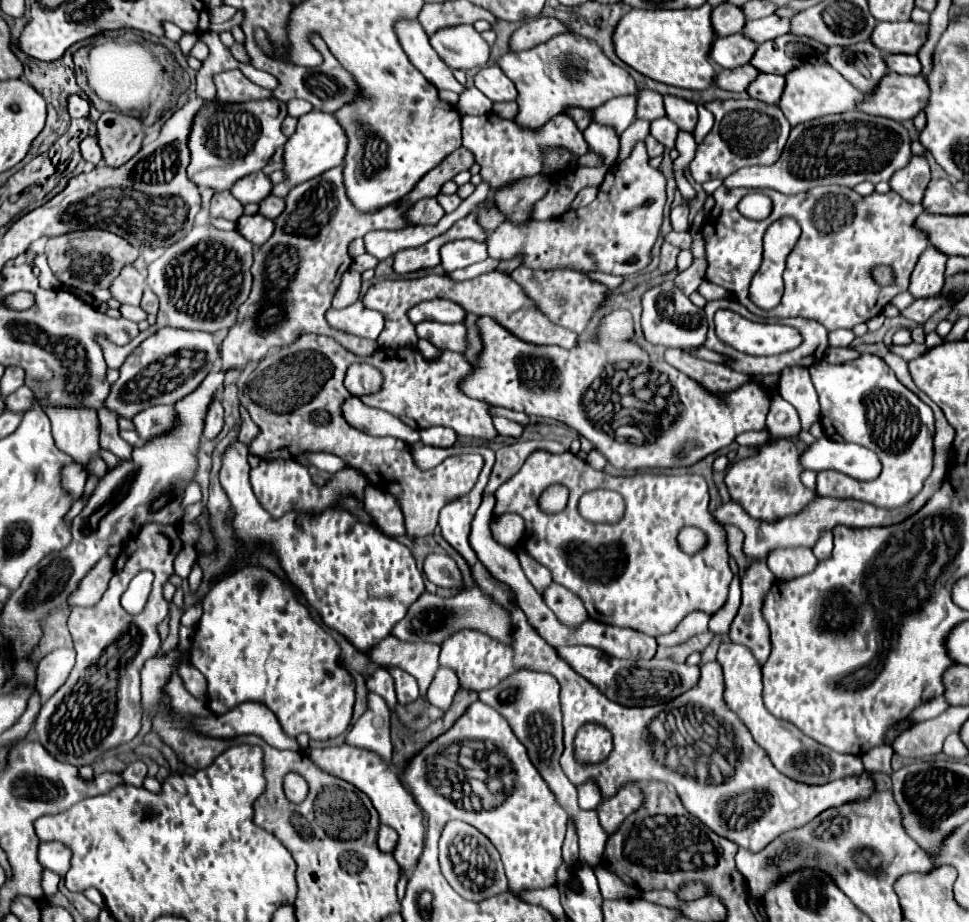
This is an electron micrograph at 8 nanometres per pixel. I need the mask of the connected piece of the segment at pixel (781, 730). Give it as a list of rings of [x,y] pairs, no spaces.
[[[722,642],[716,654],[716,660],[724,670],[724,682],[726,682],[724,698],[728,706],[742,718],[742,722],[752,732],[752,738],[770,754],[770,760],[782,774],[786,774],[788,778],[796,782],[820,784],[820,782],[832,782],[844,776],[854,776],[864,770],[860,756],[832,752],[830,748],[802,734],[794,724],[774,718],[766,710],[762,702],[762,666],[758,664],[758,660],[754,660],[754,654],[746,646],[740,646],[734,642]]]

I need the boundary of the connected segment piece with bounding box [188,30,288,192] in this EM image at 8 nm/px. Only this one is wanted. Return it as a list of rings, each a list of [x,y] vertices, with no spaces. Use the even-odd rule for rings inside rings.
[[[204,32],[202,40],[210,48],[210,56],[202,62],[202,68],[196,74],[196,94],[204,100],[204,106],[194,116],[194,124],[190,128],[190,166],[188,176],[196,186],[212,188],[216,192],[230,190],[236,180],[248,176],[252,172],[260,172],[278,146],[284,144],[286,136],[280,132],[280,124],[286,118],[286,104],[276,98],[264,100],[248,100],[248,102],[218,102],[216,88],[212,76],[218,72],[240,69],[241,72],[253,83],[268,89],[275,90],[278,86],[277,79],[262,70],[255,69],[250,64],[238,62],[230,50],[220,42],[216,32]],[[222,134],[222,136],[214,136]]]

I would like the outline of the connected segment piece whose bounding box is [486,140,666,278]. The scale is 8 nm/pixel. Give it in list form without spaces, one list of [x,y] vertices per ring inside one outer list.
[[[636,142],[632,154],[608,170],[606,180],[600,186],[600,192],[596,200],[578,210],[568,210],[558,218],[550,220],[532,220],[528,224],[500,224],[490,236],[488,236],[488,254],[494,260],[508,260],[516,254],[524,254],[524,266],[534,270],[556,270],[556,268],[568,268],[568,270],[600,270],[608,274],[618,276],[636,276],[650,264],[650,252],[658,238],[660,226],[662,226],[662,210],[666,204],[666,178],[660,170],[652,168],[648,164],[648,152],[646,142]]]

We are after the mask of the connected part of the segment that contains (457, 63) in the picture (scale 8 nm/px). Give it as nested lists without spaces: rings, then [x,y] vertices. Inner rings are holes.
[[[472,24],[442,28],[434,32],[434,36],[430,36],[430,44],[438,52],[442,62],[452,70],[484,66],[490,56],[490,46],[474,30]]]

